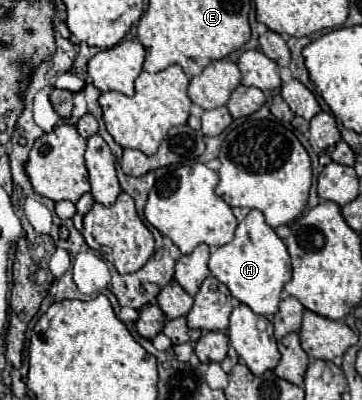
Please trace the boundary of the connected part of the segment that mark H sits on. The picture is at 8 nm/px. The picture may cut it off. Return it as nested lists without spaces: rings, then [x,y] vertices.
[[[252,209],[244,221],[238,223],[234,241],[212,251],[208,267],[212,275],[230,289],[232,297],[248,305],[256,315],[274,315],[278,311],[284,283],[292,279],[288,249],[274,229],[266,225],[264,215],[258,209]]]

